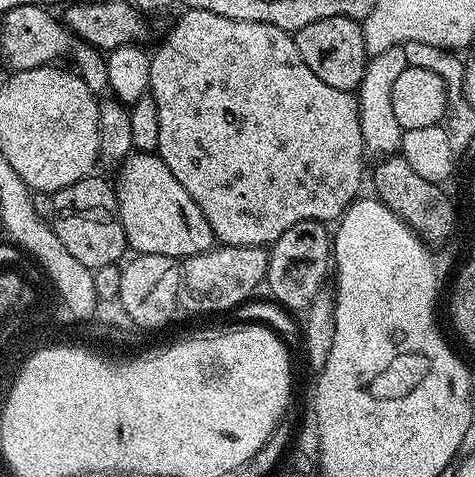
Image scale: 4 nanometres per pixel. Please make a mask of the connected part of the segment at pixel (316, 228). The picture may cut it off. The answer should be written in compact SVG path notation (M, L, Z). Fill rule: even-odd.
M306 220L289 227L268 250L265 285L269 287L270 298L289 311L305 311L322 292L323 281L329 275L332 255L331 233L324 222Z

